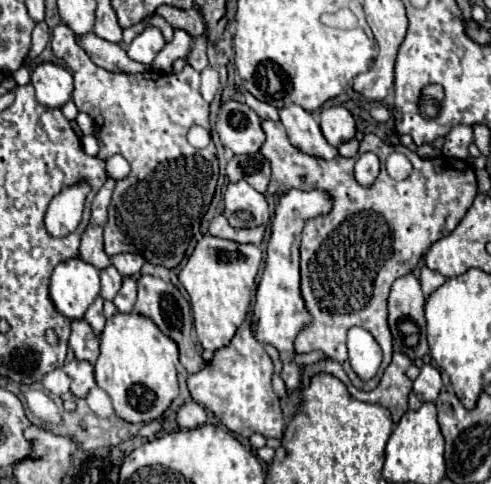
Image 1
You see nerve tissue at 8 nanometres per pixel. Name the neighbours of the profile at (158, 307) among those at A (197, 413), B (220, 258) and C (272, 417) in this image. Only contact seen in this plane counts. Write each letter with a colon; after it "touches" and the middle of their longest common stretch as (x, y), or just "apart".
A: apart
B: touches (194, 326)
C: touches (198, 371)

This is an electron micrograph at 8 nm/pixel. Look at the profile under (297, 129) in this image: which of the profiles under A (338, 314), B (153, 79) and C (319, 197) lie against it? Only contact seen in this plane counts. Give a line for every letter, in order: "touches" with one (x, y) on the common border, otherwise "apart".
A: touches (300, 149)
B: apart
C: apart

